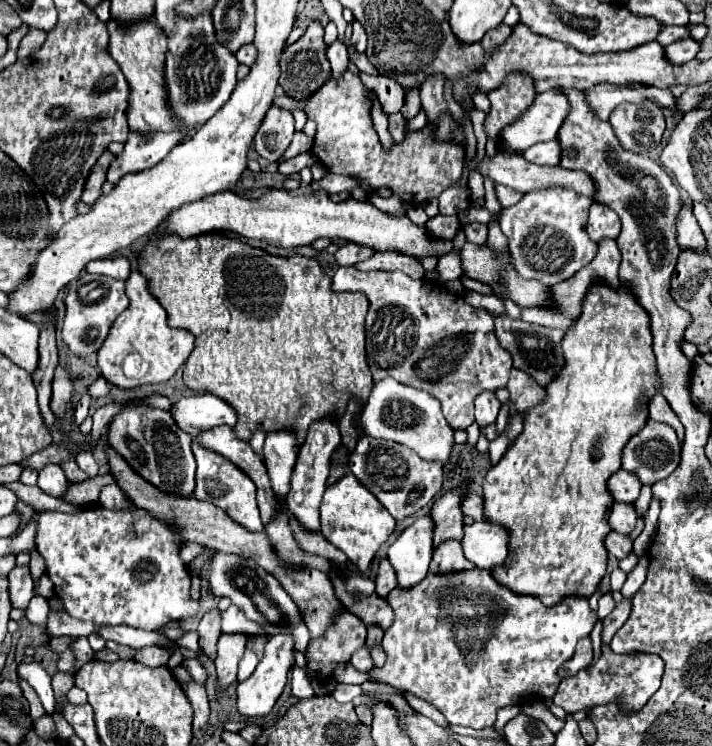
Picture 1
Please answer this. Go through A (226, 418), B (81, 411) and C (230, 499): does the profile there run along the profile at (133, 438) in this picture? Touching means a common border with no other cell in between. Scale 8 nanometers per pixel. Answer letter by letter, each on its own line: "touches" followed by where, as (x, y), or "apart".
A: touches (178, 426)
B: apart
C: touches (196, 466)

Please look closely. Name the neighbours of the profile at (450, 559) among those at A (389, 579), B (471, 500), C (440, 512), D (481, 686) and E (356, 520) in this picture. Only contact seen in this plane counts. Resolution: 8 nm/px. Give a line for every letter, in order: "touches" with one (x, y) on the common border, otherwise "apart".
A: apart
B: apart
C: touches (447, 541)
D: touches (450, 573)
E: apart

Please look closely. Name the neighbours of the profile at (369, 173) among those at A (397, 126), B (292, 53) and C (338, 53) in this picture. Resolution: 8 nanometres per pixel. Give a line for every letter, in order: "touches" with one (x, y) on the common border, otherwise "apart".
A: touches (402, 141)
B: touches (318, 90)
C: touches (340, 76)

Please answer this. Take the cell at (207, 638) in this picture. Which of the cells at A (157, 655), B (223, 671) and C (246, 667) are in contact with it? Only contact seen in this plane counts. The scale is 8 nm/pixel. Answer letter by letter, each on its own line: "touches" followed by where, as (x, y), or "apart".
A: apart
B: touches (216, 647)
C: apart

